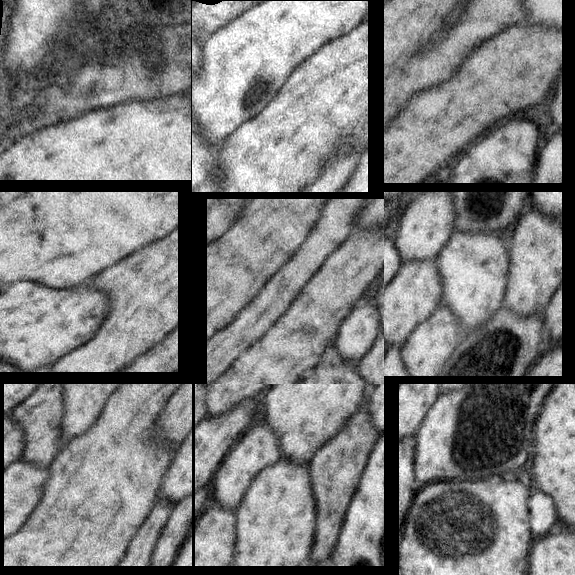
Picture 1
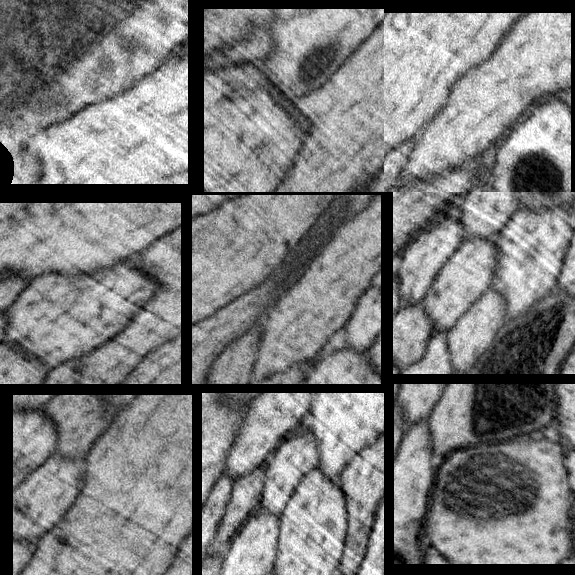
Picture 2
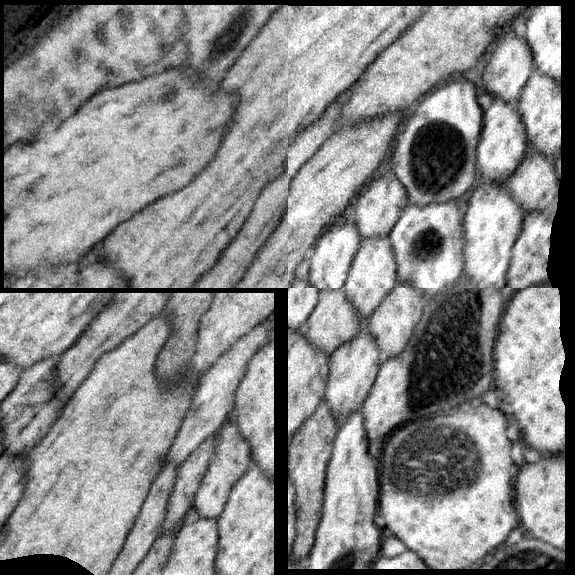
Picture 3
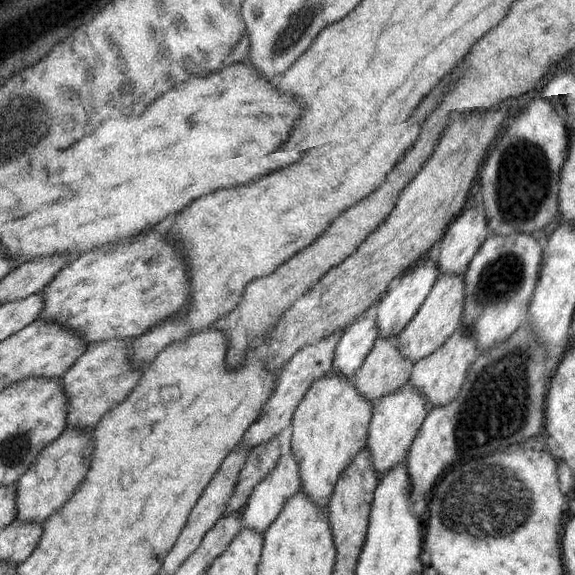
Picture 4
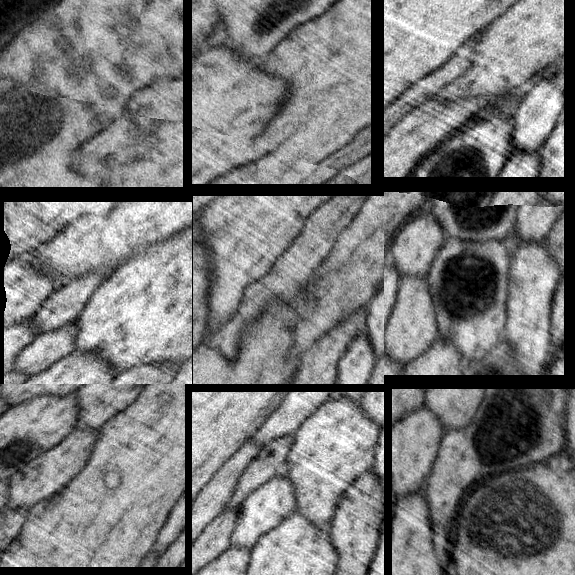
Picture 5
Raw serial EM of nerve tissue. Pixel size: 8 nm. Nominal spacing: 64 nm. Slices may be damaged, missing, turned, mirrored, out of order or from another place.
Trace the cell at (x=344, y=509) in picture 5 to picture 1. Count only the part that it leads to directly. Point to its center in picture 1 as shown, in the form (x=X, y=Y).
(x=337, y=468)

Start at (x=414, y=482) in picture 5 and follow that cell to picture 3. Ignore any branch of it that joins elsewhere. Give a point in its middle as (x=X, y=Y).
(x=352, y=367)

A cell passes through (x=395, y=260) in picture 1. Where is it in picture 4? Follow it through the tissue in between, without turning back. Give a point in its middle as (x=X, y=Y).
(x=399, y=306)

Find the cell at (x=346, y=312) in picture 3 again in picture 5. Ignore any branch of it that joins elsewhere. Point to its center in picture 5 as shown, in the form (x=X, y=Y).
(x=399, y=393)

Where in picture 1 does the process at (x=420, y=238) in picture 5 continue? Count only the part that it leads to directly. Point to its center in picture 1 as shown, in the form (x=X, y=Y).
(x=428, y=222)

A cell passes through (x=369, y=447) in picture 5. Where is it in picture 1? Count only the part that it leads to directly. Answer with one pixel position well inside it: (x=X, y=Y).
(x=309, y=407)

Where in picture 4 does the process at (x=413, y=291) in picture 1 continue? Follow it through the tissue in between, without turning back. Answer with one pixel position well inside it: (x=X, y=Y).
(x=438, y=317)

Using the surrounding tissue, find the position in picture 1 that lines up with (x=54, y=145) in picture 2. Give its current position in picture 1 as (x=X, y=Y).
(x=28, y=164)

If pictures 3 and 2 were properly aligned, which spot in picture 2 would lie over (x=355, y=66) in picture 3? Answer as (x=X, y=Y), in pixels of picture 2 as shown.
(x=448, y=91)

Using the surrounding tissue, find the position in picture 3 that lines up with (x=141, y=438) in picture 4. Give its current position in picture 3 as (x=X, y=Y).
(x=81, y=444)

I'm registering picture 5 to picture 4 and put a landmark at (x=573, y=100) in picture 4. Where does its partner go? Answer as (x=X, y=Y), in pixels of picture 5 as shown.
(x=532, y=101)

